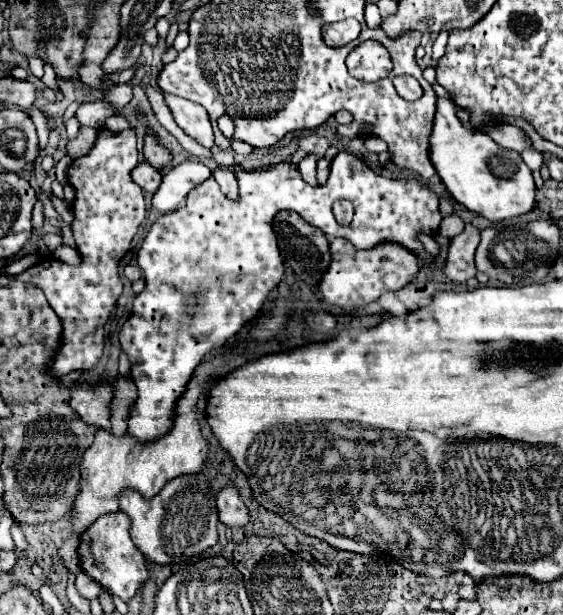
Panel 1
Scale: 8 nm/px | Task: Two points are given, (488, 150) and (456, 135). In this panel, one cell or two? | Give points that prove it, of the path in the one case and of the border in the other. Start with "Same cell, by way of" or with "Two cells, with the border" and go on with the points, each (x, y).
Same cell, by way of (478, 154)

